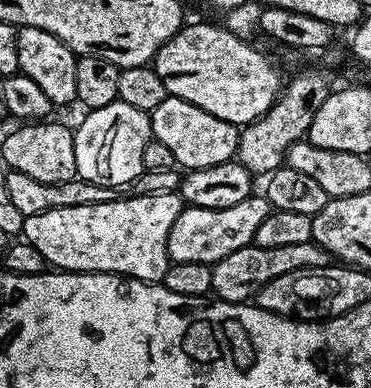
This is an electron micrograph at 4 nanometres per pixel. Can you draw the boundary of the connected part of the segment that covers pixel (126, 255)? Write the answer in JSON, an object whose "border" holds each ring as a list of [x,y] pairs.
{"border":[[[145,194],[123,196],[108,204],[80,204],[76,208],[52,208],[22,220],[21,237],[51,267],[79,274],[120,274],[142,282],[161,283],[170,267],[168,232],[184,209],[182,195]]]}

